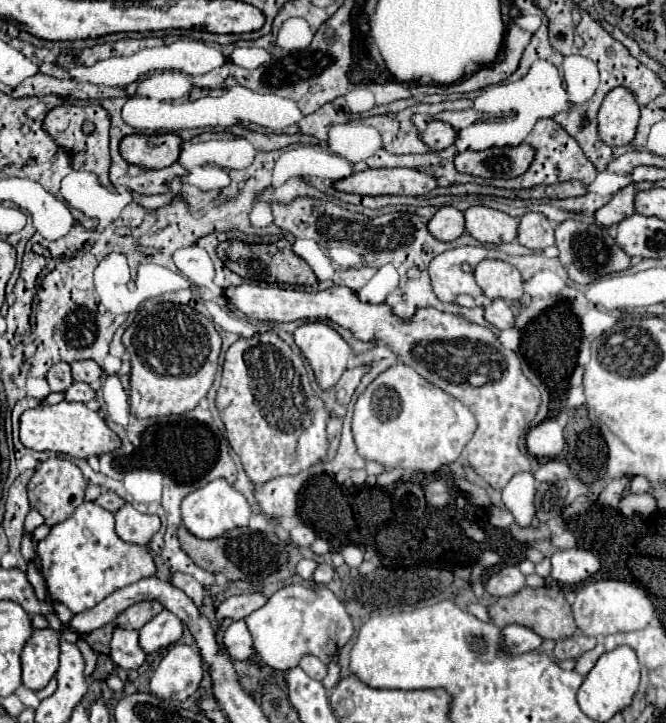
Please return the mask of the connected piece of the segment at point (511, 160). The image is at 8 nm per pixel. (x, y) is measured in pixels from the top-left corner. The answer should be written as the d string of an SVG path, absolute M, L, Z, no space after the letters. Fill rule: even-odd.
M521 143L517 147L491 147L485 151L463 151L455 157L459 173L477 177L519 177L535 159L535 147Z

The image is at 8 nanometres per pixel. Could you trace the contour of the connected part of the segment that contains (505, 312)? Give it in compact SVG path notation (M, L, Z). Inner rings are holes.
M493 299L489 305L483 305L485 319L497 327L497 329L509 329L513 327L513 311L503 299Z

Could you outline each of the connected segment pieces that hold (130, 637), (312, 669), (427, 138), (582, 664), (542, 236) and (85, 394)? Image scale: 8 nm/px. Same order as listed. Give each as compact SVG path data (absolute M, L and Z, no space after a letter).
M117 629L111 641L111 659L121 669L139 669L147 659L147 653L139 645L139 633Z
M305 655L305 657L299 661L299 667L301 667L307 675L311 675L313 679L317 679L317 681L321 681L321 679L327 675L327 665L325 665L323 661L319 661L317 657L313 657L313 655Z
M431 119L427 129L421 135L431 151L443 151L449 145L453 145L457 139L457 131L449 123L443 123L437 119Z
M599 643L599 645L595 645L595 649L591 649L591 651L587 651L585 655L581 655L579 659L577 659L577 665L575 665L575 671L577 673L581 673L581 675L587 675L593 667L595 667L595 663L597 663L597 659L601 657L605 653L605 647Z
M527 213L521 217L517 241L529 249L555 245L555 223L551 223L543 213Z
M75 381L67 391L65 391L65 401L79 401L79 403L89 403L91 399L95 399L95 391L81 381Z

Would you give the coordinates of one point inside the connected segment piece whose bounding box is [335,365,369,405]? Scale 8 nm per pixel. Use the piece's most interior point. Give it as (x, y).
(352, 377)

